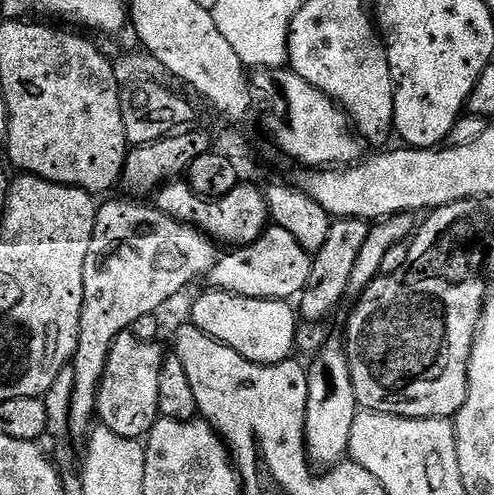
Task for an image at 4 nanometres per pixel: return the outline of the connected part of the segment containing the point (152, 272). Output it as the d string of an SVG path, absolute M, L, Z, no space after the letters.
M103 201L98 208L96 228L92 232L92 245L88 248L88 260L84 260L84 308L80 312L80 336L74 353L75 390L71 396L70 433L89 435L98 408L98 389L112 352L116 336L127 333L141 318L154 314L165 302L170 302L189 282L207 275L219 260L220 250L207 234L189 226L187 222L177 222L172 216L155 210L153 205L141 206L141 201Z

